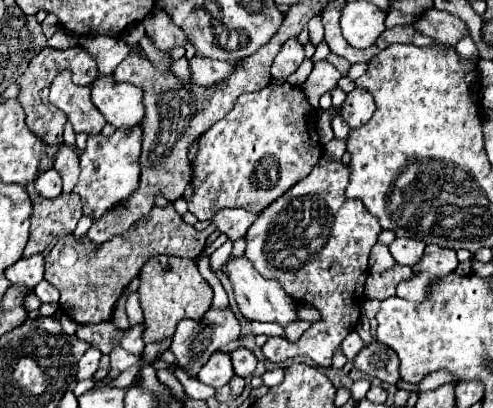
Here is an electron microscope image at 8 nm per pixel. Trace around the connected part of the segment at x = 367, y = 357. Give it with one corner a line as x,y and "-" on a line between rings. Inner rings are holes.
371,344
363,348
355,358
355,368
387,384
397,384
397,380
401,378
397,354
383,344

